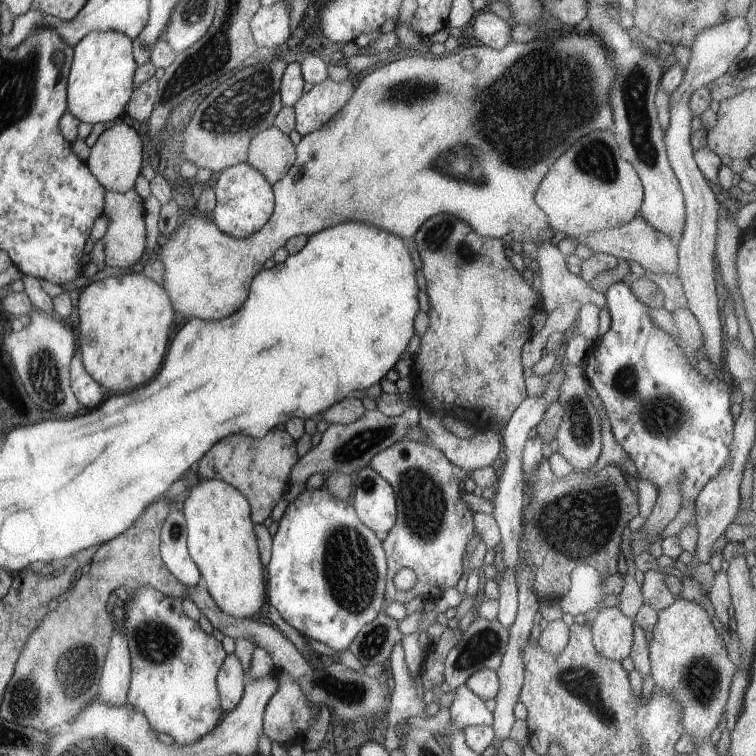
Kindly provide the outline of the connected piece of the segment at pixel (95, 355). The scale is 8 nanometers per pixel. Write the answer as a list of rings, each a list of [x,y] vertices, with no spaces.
[[[143,273],[110,275],[91,282],[79,295],[77,346],[82,365],[103,390],[127,392],[153,378],[167,350],[173,312],[166,290]]]

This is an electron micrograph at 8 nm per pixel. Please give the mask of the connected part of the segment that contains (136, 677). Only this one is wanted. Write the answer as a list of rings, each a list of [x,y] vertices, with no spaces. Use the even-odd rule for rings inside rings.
[[[137,587],[127,602],[120,603],[124,609],[123,617],[114,620],[122,631],[130,654],[130,685],[126,702],[141,713],[149,726],[157,734],[169,734],[174,743],[190,745],[207,731],[210,731],[223,717],[219,695],[216,689],[216,676],[227,656],[221,641],[201,630],[197,621],[189,619],[181,609],[181,599],[172,599],[153,587]]]

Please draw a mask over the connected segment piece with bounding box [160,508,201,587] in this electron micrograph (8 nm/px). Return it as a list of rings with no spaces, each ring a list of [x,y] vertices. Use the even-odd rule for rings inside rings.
[[[175,508],[164,518],[160,528],[160,557],[167,570],[185,587],[201,583],[199,569],[186,547],[186,520]]]

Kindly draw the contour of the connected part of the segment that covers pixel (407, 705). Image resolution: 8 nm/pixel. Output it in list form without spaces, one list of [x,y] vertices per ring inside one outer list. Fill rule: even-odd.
[[[396,642],[390,652],[389,668],[393,676],[390,707],[384,725],[383,747],[390,752],[399,747],[397,728],[409,716],[424,718],[424,701],[415,695],[415,686],[410,680],[410,674],[404,661],[402,644]]]

